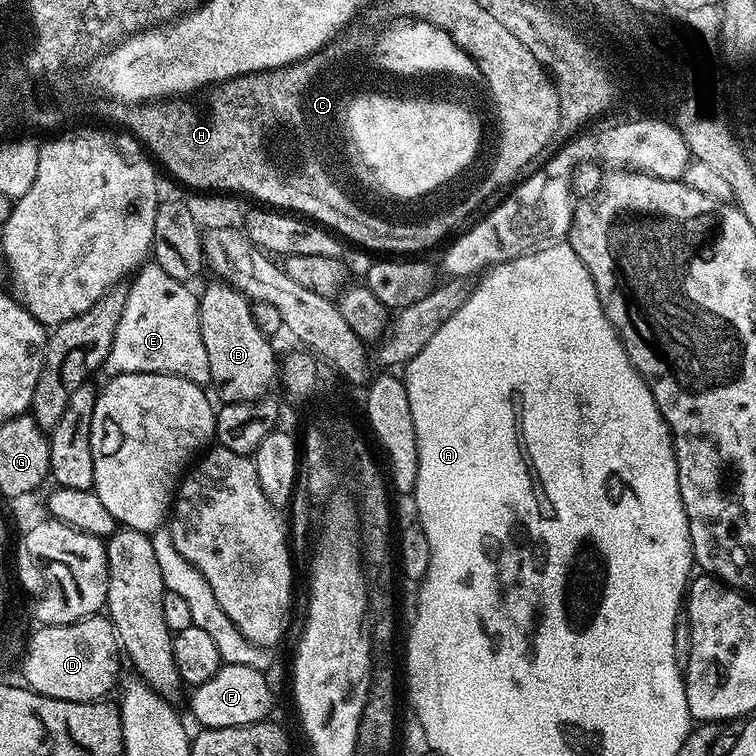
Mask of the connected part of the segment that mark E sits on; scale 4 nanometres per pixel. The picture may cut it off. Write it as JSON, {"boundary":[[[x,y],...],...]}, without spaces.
{"boundary":[[[154,262],[143,265],[131,277],[126,294],[126,306],[122,306],[122,318],[118,318],[114,330],[114,342],[110,342],[110,354],[106,354],[103,371],[109,377],[135,372],[165,372],[171,376],[181,376],[201,386],[212,379],[210,358],[206,358],[206,346],[200,333],[200,301],[197,293],[191,292],[182,280],[170,278],[162,266]]]}

